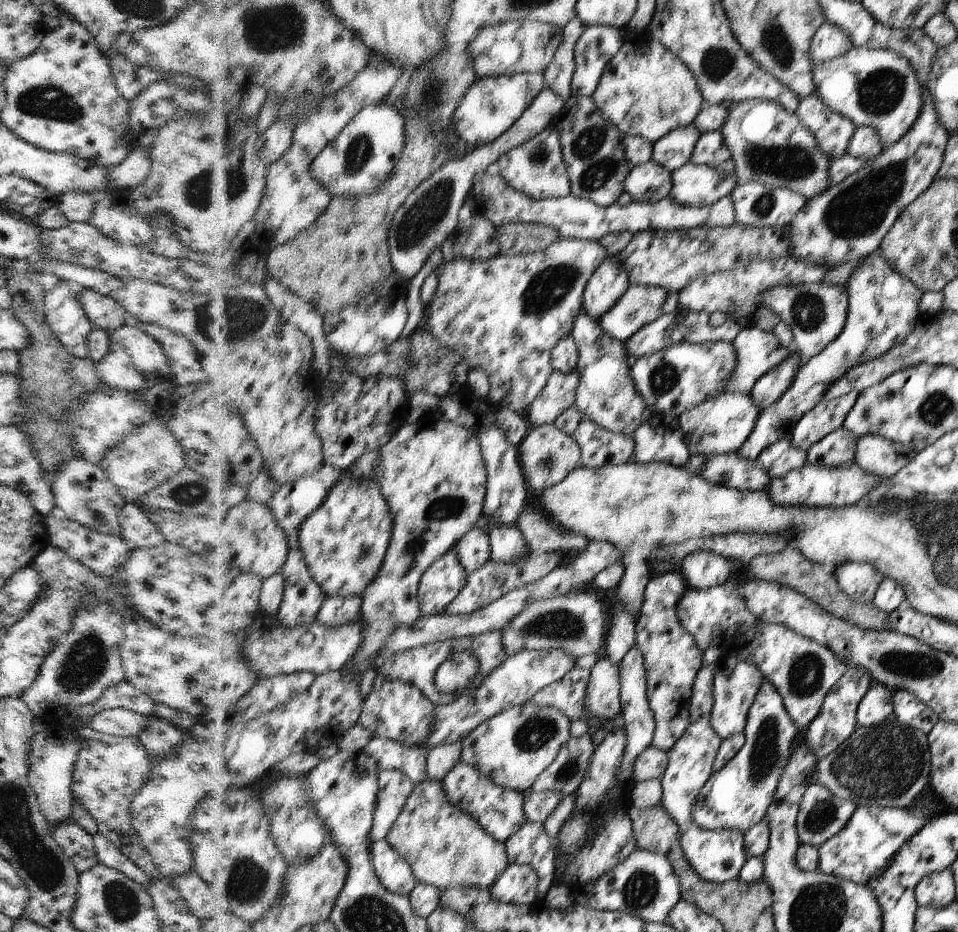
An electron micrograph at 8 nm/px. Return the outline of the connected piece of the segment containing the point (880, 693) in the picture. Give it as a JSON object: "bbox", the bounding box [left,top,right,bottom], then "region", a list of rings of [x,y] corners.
{"bbox":[856,682,893,727],"region":[[[873,682],[857,708],[856,722],[860,727],[868,727],[884,722],[893,713],[892,696],[888,687]]]}

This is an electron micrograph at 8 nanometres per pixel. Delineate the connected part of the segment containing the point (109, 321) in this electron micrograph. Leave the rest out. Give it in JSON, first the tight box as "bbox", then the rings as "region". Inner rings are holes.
{"bbox":[79,289,127,334],"region":[[[84,289],[79,297],[80,304],[96,329],[107,330],[110,334],[125,325],[127,312],[113,298],[95,290]]]}

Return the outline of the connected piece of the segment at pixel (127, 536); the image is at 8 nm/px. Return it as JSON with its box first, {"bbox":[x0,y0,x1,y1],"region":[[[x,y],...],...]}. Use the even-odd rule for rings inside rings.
{"bbox":[117,503,166,547],"region":[[[125,503],[117,517],[122,536],[132,547],[155,547],[166,542],[164,534],[140,508],[134,506],[134,503]]]}

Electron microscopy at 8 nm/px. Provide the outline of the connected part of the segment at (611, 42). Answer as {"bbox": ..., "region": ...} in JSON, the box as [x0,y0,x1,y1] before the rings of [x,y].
{"bbox":[571,25,624,96],"region":[[[608,25],[587,26],[574,46],[575,69],[571,96],[593,96],[606,66],[624,45],[619,28]]]}

